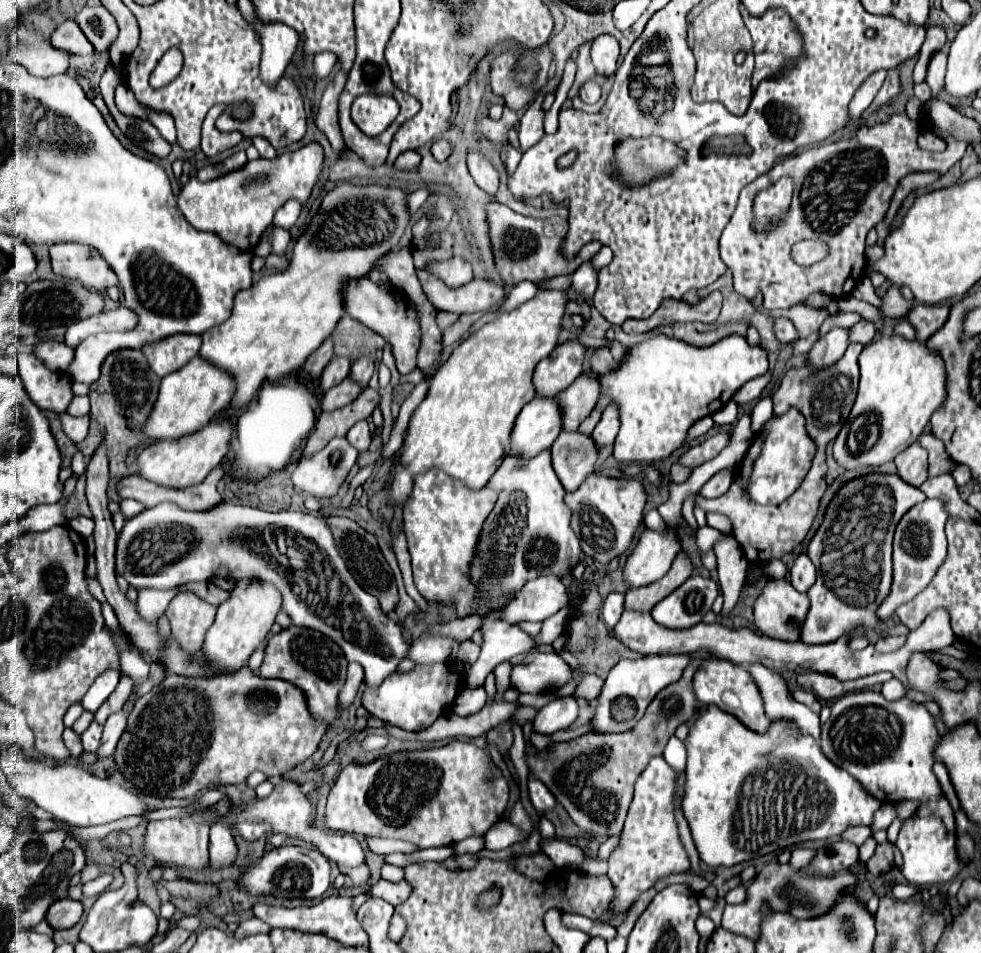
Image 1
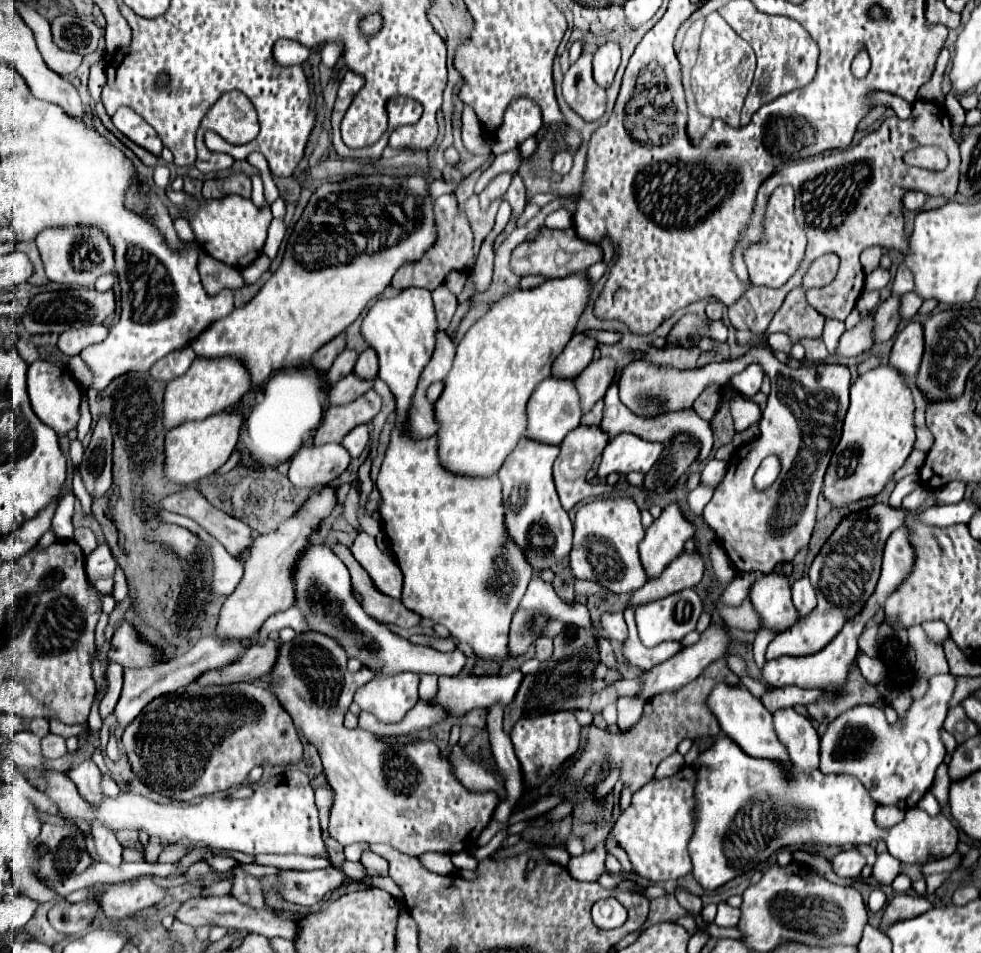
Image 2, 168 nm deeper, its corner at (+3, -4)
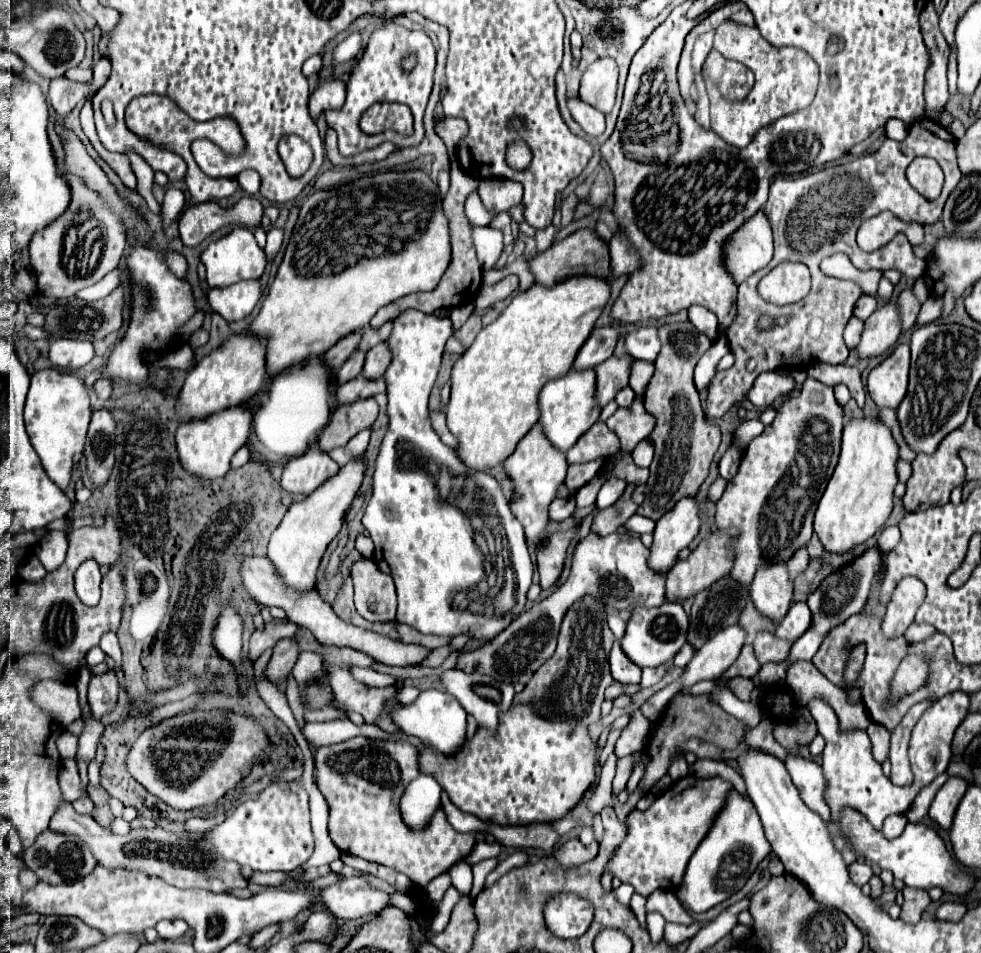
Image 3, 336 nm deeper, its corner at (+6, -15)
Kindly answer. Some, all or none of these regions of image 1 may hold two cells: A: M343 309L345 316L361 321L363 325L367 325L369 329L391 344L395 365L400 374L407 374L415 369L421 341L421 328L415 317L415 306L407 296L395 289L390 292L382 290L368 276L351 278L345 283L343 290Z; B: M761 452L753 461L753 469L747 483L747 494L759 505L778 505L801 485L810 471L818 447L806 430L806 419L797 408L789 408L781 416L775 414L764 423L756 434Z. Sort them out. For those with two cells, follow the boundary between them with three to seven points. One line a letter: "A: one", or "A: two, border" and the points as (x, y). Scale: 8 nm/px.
A: one
B: one

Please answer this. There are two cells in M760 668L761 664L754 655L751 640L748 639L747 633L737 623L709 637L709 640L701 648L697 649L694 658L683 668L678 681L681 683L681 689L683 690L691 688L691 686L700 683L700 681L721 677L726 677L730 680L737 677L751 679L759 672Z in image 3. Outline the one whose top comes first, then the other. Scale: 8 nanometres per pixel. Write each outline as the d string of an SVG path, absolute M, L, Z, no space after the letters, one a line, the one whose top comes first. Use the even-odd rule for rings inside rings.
M738 625L728 626L697 649L694 658L683 668L679 683L681 689L691 688L700 681L724 677L748 640L747 633Z
M748 639L742 646L741 652L732 666L730 666L724 674L724 677L729 678L730 680L737 677L751 679L755 674L757 674L757 672L759 672L760 668L761 664L754 655L751 640Z

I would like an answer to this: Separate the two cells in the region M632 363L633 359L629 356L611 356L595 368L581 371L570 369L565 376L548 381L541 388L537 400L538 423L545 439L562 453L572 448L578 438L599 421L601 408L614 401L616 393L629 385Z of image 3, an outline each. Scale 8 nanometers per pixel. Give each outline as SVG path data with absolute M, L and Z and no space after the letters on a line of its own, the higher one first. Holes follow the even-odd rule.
M611 356L593 368L596 373L595 400L600 408L615 400L614 396L629 385L633 359Z
M593 368L581 371L570 369L565 376L548 381L541 388L537 400L538 423L545 434L545 439L560 452L566 453L586 430L599 421L601 408L596 403L595 390L596 373Z

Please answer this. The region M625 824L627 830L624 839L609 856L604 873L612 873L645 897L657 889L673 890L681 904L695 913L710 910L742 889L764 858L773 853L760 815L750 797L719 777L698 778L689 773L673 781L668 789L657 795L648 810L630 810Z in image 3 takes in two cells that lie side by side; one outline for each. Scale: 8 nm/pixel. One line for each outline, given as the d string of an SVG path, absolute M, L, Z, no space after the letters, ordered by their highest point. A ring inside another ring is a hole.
M690 773L673 781L668 789L657 795L648 810L630 810L626 816L624 839L609 856L604 873L612 873L645 897L657 889L676 892L690 857L712 826L718 811L724 807L727 793L732 788L733 784L722 778L698 778Z
M733 787L727 793L724 807L690 857L676 896L692 912L704 913L742 889L758 865L772 853L756 806L750 797Z

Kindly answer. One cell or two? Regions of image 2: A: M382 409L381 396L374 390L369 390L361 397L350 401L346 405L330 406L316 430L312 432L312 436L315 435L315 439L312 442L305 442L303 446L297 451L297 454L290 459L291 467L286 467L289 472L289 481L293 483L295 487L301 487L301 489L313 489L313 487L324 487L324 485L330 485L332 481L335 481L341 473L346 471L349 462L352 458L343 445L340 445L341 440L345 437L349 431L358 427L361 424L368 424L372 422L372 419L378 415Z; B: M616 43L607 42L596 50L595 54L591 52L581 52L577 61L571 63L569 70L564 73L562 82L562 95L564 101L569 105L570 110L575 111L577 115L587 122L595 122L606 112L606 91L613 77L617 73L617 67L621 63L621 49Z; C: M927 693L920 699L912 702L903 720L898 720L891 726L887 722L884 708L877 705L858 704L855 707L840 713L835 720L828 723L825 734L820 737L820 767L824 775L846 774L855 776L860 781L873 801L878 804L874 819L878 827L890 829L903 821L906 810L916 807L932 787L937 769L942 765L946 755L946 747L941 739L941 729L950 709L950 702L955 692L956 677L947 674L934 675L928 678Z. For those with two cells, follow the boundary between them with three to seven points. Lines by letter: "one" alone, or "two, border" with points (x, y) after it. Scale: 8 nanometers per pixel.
A: two, border (312, 442), (317, 445), (326, 442), (336, 442), (339, 444)
B: two, border (594, 54), (591, 58), (592, 76), (594, 82), (604, 89)
C: two, border (878, 805), (889, 804), (905, 810)

